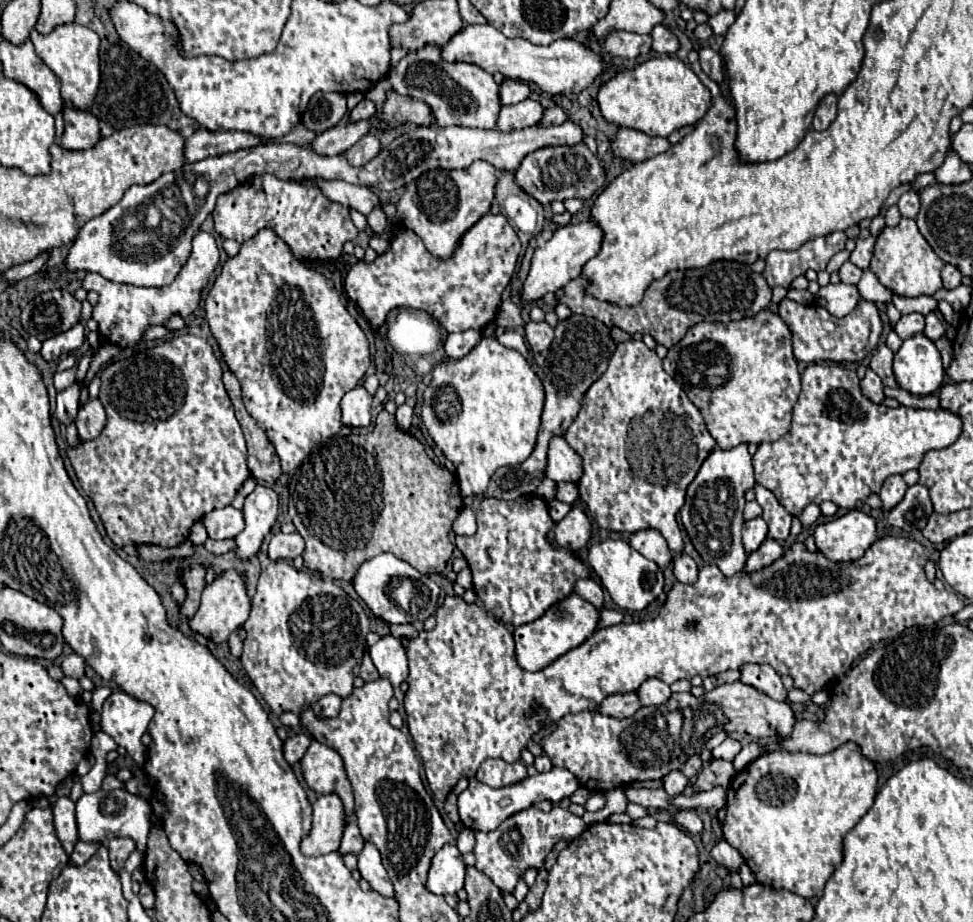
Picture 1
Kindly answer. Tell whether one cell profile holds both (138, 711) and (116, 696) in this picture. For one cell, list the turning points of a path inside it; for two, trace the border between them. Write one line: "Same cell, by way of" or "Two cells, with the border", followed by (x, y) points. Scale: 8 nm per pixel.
Same cell, by way of (139, 712), (130, 719), (126, 701)

